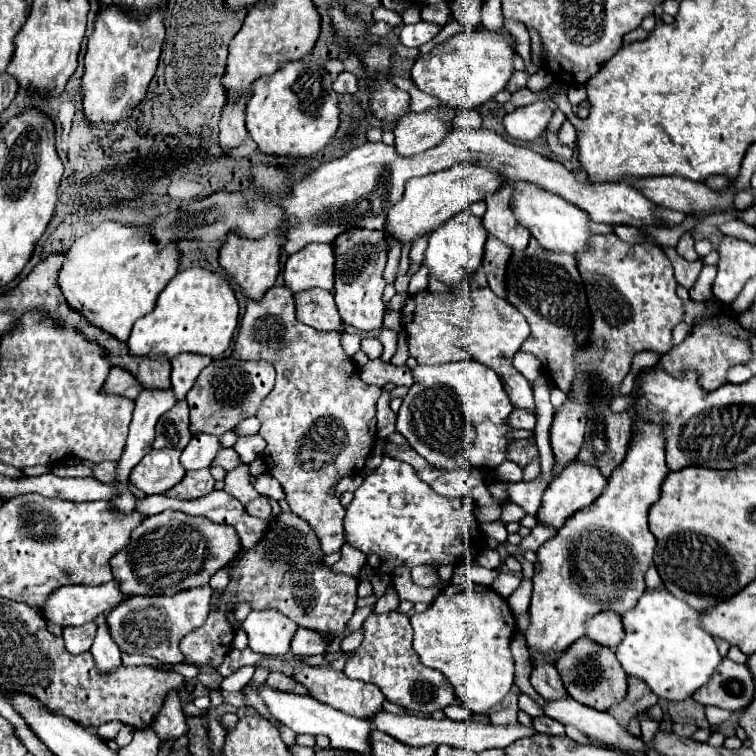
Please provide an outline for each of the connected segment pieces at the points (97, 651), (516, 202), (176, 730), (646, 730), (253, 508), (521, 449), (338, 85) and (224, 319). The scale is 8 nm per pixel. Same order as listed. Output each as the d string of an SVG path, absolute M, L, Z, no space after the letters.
M97 617L95 623L99 625L99 631L97 631L97 637L93 641L91 655L95 659L99 673L111 673L113 669L117 669L121 665L121 651L117 649L117 645L109 637L105 617Z
M507 181L509 185L515 187L513 195L513 209L517 221L531 229L533 237L539 241L539 245L547 251L553 253L567 253L577 257L583 251L589 251L589 215L583 209L577 209L575 205L569 205L565 199L557 197L555 193L545 193L543 189L537 189L537 185L525 185L521 181Z
M175 691L169 693L169 697L165 697L163 709L153 719L151 729L157 733L159 739L167 739L167 741L179 739L179 735L187 735L189 733L185 715L183 715L181 705L179 705L179 697L177 697Z
M645 711L639 713L637 716L639 717L641 725L641 737L643 741L647 743L647 746L649 746L655 733L659 730L660 723L658 721L653 721L653 719L649 719Z
M259 497L259 499L253 499L251 503L247 503L245 511L253 517L259 517L259 519L269 519L271 517L271 507L269 507L265 497Z
M517 439L513 445L509 445L509 461L517 463L519 467L525 467L535 455L539 455L539 451L533 439Z
M343 71L343 73L339 73L337 77L335 77L335 81L333 81L333 89L337 91L337 93L357 93L357 77L355 75L351 75L351 73L347 73L347 71Z
M191 267L179 271L169 285L161 291L155 309L139 319L127 341L133 355L167 355L173 359L177 353L189 351L209 357L219 357L231 345L239 319L239 305L229 279L215 271Z

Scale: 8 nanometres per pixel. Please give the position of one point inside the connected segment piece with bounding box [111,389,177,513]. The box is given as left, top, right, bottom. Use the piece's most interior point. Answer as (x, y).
(152, 403)

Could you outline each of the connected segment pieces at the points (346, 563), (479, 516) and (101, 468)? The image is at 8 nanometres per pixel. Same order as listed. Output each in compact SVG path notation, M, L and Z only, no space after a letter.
M345 543L345 545L343 545L341 555L343 555L343 557L341 557L341 561L339 561L339 563L335 563L335 569L339 569L341 573L357 575L357 573L359 573L359 569L361 569L361 565L365 565L365 563L367 563L365 553L363 553L363 551L359 551L357 547L349 545L349 543Z
M482 506L477 507L475 511L476 519L480 523L496 521L500 518L502 513L502 506Z
M115 461L99 463L93 469L93 475L95 475L95 479L99 479L103 483L113 483L113 481L117 481L117 463Z

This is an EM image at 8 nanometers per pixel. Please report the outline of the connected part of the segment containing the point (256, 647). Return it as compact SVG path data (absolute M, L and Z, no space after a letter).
M263 609L251 611L243 621L243 629L249 635L249 647L253 651L283 657L289 653L297 625L277 609Z

